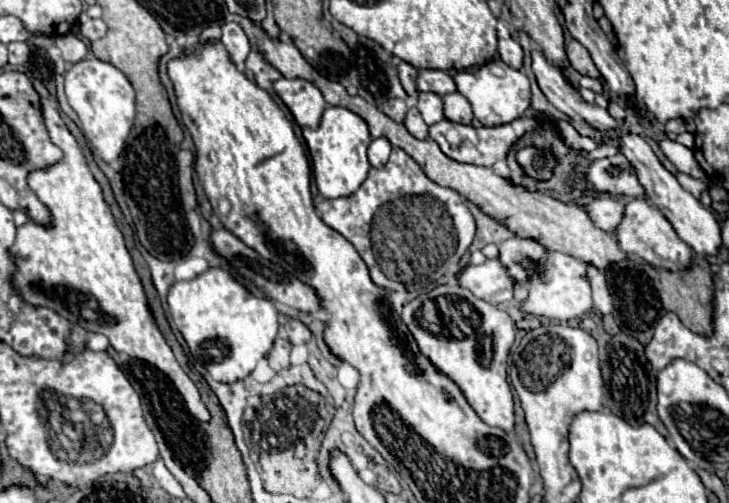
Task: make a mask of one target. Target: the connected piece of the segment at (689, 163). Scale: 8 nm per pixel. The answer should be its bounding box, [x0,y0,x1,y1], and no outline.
[658,138,706,178]

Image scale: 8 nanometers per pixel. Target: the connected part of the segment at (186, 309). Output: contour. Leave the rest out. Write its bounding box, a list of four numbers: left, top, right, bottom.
[168,268,278,384]

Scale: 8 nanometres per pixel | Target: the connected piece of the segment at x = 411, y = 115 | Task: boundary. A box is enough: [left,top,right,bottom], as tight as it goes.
[404,108,428,140]

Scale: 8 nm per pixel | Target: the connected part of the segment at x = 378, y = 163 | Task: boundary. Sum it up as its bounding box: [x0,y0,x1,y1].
[368,138,390,168]

